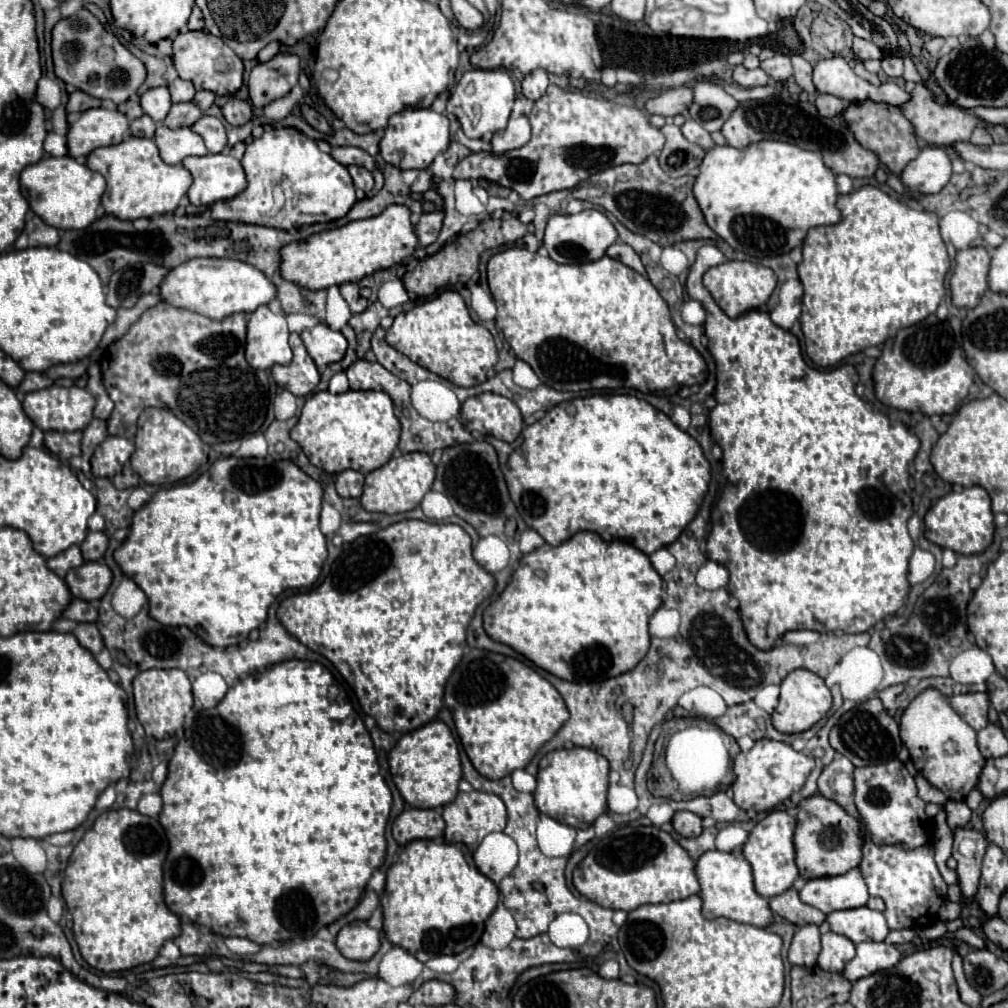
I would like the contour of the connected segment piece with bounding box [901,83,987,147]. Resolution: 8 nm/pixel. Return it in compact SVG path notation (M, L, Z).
M917 83L915 91L911 93L911 101L907 105L901 105L901 109L903 109L903 115L913 123L915 135L933 147L953 147L959 141L969 141L971 131L975 127L987 125L985 121L979 121L979 117L971 117L971 115L963 113L959 107L949 105L947 101L937 105L933 101L933 95L929 93L929 89L925 89L923 83Z

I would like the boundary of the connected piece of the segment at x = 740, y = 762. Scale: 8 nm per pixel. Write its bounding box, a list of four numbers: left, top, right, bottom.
[733,739,815,811]

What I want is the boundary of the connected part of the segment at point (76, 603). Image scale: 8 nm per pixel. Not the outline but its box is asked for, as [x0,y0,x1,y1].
[63,599,97,621]

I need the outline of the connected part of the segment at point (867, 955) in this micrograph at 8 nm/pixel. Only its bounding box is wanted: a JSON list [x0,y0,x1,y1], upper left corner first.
[843,941,901,983]

